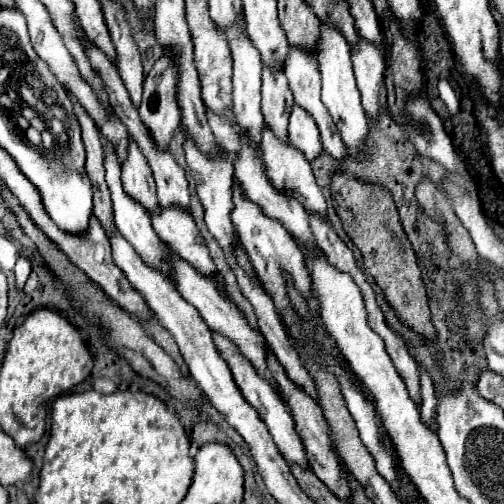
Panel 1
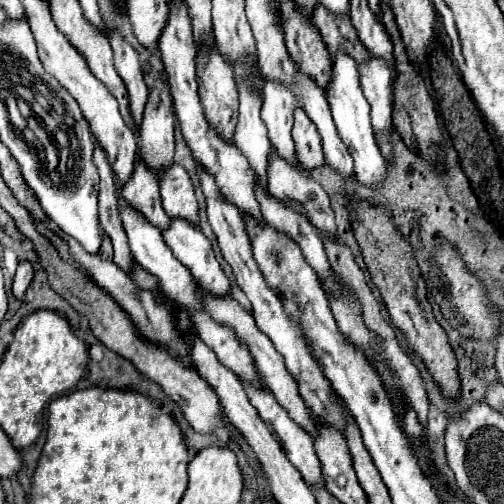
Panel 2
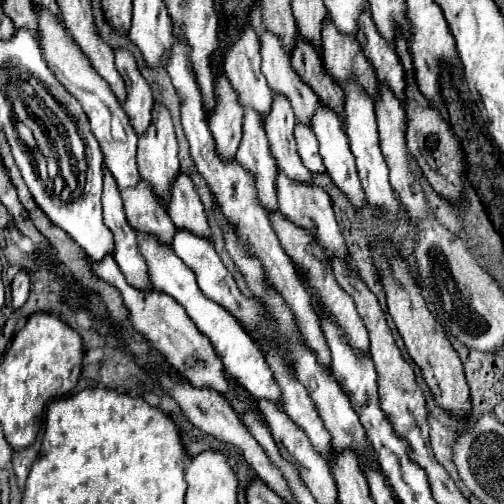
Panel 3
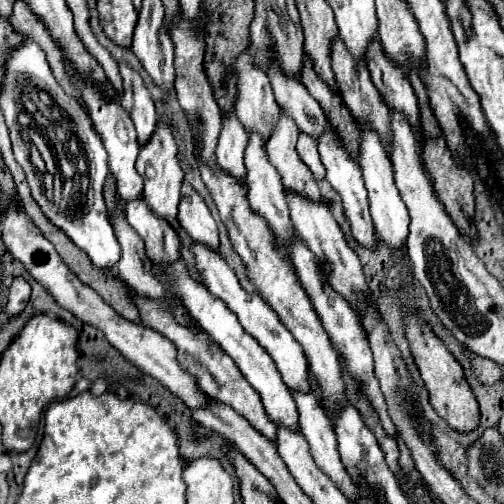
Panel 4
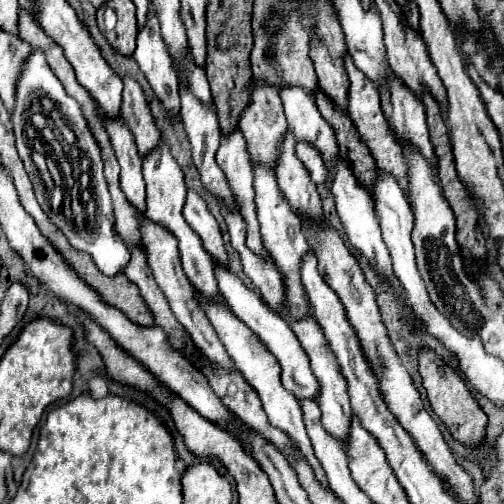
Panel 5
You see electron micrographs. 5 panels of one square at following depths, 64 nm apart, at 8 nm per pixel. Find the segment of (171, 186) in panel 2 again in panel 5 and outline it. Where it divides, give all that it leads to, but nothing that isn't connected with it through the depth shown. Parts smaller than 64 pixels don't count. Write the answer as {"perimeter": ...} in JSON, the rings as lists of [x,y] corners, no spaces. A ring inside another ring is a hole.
{"perimeter":[[[188,190],[182,214],[184,214],[184,220],[188,222],[188,226],[200,236],[206,252],[212,258],[216,258],[220,264],[226,266],[228,258],[226,258],[224,244],[222,244],[220,226],[218,226],[216,218],[210,214],[210,210],[206,208],[206,202],[202,200],[202,196],[196,194],[194,190]]]}

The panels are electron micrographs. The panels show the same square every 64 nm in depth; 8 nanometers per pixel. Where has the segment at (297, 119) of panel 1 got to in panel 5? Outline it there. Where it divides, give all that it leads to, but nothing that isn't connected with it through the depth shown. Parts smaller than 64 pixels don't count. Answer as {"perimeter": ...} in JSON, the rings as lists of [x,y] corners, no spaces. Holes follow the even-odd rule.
{"perimeter":[[[298,142],[296,144],[296,156],[306,166],[306,170],[310,172],[310,178],[316,184],[324,184],[326,182],[326,166],[324,166],[324,160],[322,160],[322,156],[316,152],[316,148],[312,144]]]}

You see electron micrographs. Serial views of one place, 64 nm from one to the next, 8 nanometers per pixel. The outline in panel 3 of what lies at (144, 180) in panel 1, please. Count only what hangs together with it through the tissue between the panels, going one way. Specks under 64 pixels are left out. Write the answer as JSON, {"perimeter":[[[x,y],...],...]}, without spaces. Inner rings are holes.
{"perimeter":[[[140,180],[136,186],[122,190],[124,200],[124,212],[128,216],[128,222],[148,234],[154,234],[160,238],[160,242],[170,244],[176,226],[168,218],[164,206],[160,204],[160,198],[144,180]]]}

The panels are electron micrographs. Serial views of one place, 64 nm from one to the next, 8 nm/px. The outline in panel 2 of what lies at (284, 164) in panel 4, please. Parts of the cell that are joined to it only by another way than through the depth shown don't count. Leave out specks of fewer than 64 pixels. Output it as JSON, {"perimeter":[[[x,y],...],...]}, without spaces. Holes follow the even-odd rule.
{"perimeter":[[[264,80],[264,88],[262,88],[262,120],[264,120],[266,128],[268,128],[270,142],[280,152],[280,156],[284,156],[288,162],[296,162],[294,142],[292,142],[292,136],[290,136],[292,112],[294,110],[296,110],[296,100],[294,100],[292,92],[288,92],[288,88],[278,80]]]}

